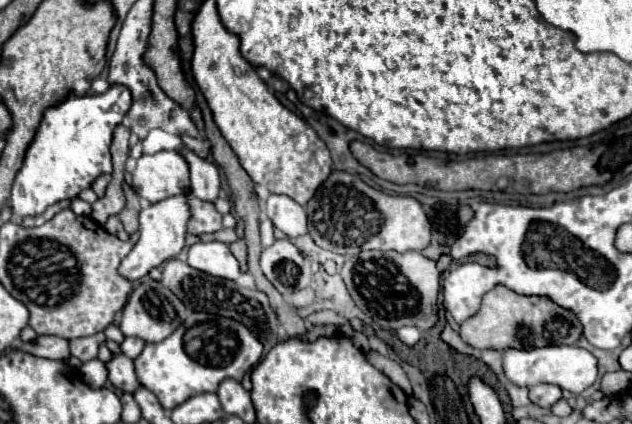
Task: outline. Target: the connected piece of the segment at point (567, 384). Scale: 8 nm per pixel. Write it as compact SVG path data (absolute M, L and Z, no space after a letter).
M546 346L546 348L534 348L534 350L508 348L502 354L502 366L504 366L506 378L516 386L532 388L534 384L548 382L548 384L560 386L562 390L570 390L574 394L580 394L582 390L592 386L598 376L596 358L588 350L578 346Z

